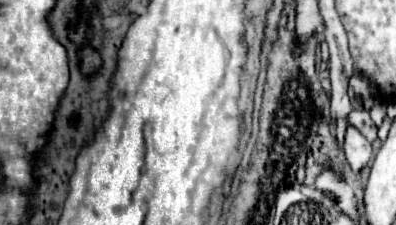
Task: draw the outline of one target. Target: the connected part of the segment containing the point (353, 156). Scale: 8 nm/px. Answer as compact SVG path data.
M347 125L345 131L347 131L345 143L343 143L345 157L353 171L361 171L371 159L371 143L353 125Z

